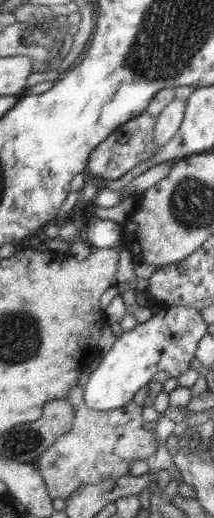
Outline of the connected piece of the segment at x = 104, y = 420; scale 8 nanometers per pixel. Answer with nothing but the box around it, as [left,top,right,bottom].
[34,385,157,500]

